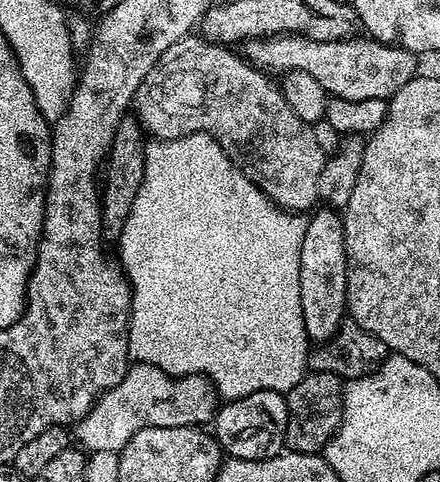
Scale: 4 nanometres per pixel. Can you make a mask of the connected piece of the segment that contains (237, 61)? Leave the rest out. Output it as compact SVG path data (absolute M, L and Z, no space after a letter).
M199 34L182 36L176 44L169 46L169 50L165 50L165 54L161 54L161 58L157 58L153 70L149 70L149 74L145 74L140 82L133 101L134 115L143 125L144 133L157 140L176 140L194 132L209 134L223 147L224 154L273 203L289 212L306 213L314 209L320 199L318 182L328 153L321 150L314 127L293 114L289 102L285 102L282 87L276 81L274 84L271 81L274 79L268 73L235 52L238 51L222 44L212 44Z

